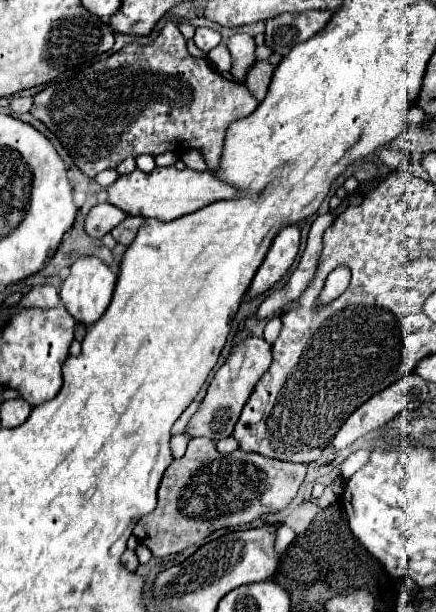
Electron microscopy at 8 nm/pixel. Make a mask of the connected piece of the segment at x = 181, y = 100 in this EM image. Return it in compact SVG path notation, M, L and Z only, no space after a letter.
M165 23L165 27L161 29L161 33L155 37L153 43L149 45L139 45L139 43L129 43L125 45L121 51L109 55L107 59L101 59L97 63L93 63L91 67L71 75L71 77L65 77L65 79L59 79L55 83L51 83L49 87L45 87L41 93L35 95L35 103L31 107L31 115L37 117L39 121L43 121L47 125L49 131L53 131L57 135L57 139L61 141L61 145L69 151L69 155L73 157L73 161L77 163L77 167L91 179L95 179L101 171L107 171L107 169L115 169L119 163L123 163L127 157L139 157L139 155L153 155L157 157L159 153L167 153L167 151L187 151L187 149L197 149L203 153L205 161L207 161L207 169L209 171L215 171L221 163L221 151L223 151L223 143L225 143L225 133L227 133L227 127L241 119L241 117L249 117L253 113L253 109L259 107L259 101L255 101L253 93L239 81L227 81L221 77L221 73L217 69L211 67L211 63L207 59L197 59L193 57L189 51L187 51L187 41L183 39L181 31L177 29L175 23Z

